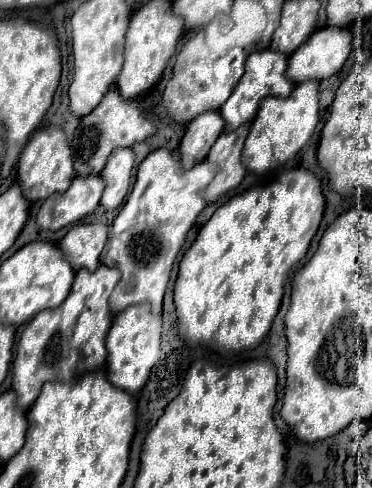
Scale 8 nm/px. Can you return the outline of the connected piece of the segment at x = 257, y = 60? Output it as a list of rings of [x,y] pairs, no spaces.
[[[263,50],[263,52],[249,54],[249,58],[245,60],[245,74],[233,88],[233,94],[229,96],[229,100],[221,106],[221,116],[225,120],[225,132],[231,132],[231,130],[239,128],[241,124],[251,122],[255,118],[259,102],[263,98],[267,98],[267,96],[287,98],[287,94],[293,90],[293,82],[289,82],[285,78],[285,70],[287,70],[287,56],[283,56],[281,52]]]

